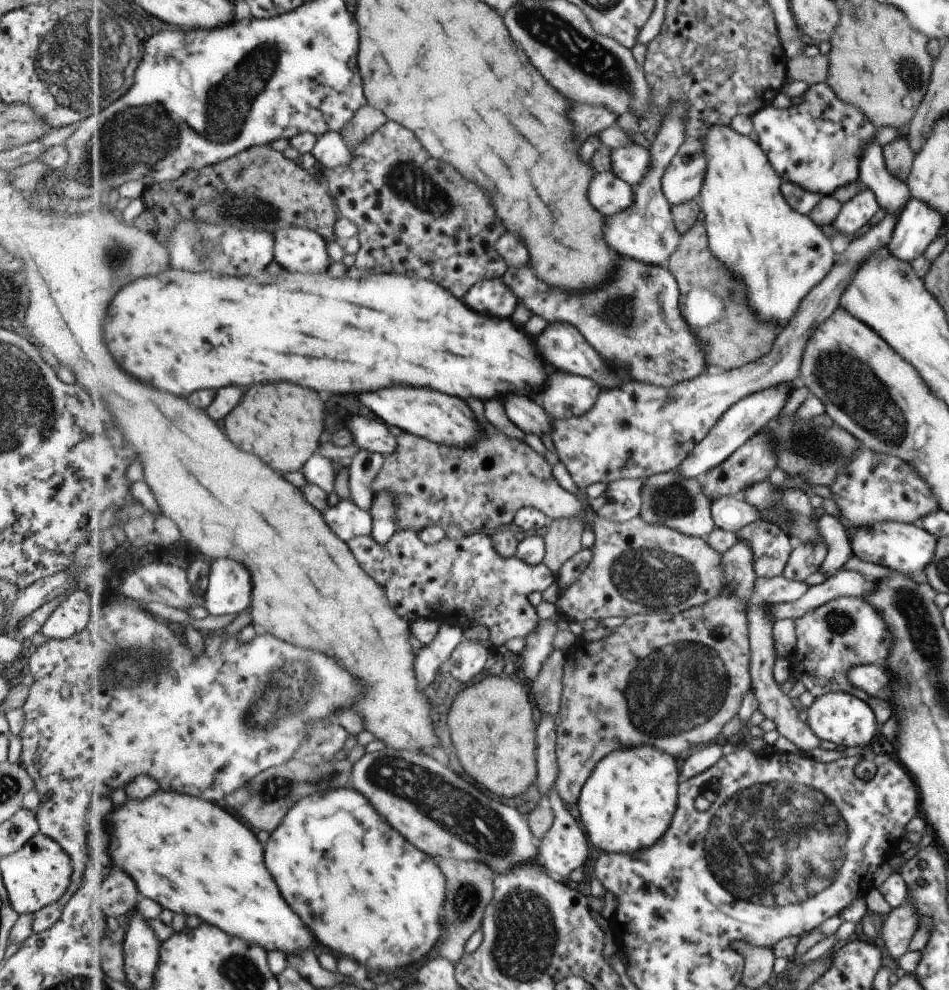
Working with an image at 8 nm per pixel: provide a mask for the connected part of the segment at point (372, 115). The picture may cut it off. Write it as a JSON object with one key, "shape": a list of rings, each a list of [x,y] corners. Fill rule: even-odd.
{"shape":[[[369,105],[363,106],[340,134],[347,143],[347,148],[353,152],[355,148],[359,148],[359,144],[367,140],[367,136],[375,134],[387,122],[388,117],[381,110]]]}

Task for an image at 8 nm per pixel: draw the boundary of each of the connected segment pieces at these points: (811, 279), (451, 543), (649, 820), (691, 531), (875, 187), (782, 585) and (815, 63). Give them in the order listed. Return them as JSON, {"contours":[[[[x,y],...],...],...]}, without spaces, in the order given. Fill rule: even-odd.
{"contours":[[[[731,126],[711,128],[701,138],[710,158],[706,183],[699,200],[705,214],[710,250],[747,280],[755,318],[785,327],[802,300],[834,267],[830,240],[808,215],[793,212],[782,196],[782,180],[774,172],[761,146]]],[[[409,528],[399,529],[385,544],[379,544],[372,534],[353,538],[348,544],[362,568],[386,589],[387,599],[403,620],[407,620],[408,623],[421,619],[435,619],[462,625],[481,624],[490,632],[490,641],[495,646],[503,646],[511,638],[525,639],[539,627],[541,618],[537,614],[537,608],[529,602],[529,594],[535,591],[543,592],[558,580],[544,563],[533,566],[518,557],[499,556],[491,536],[483,532],[463,535],[459,539],[444,537],[436,544],[430,545],[419,538],[417,531]]],[[[647,744],[611,752],[587,780],[578,810],[591,845],[600,852],[631,854],[651,848],[669,828],[677,812],[677,759]]],[[[678,468],[647,479],[643,488],[643,510],[640,516],[649,524],[665,524],[674,530],[681,530],[687,536],[697,536],[705,540],[717,528],[712,504],[703,492],[702,479],[687,480],[681,476],[681,470]]],[[[875,142],[867,144],[858,165],[858,180],[875,194],[884,212],[898,214],[910,200],[909,190],[906,182],[887,172],[883,162],[882,148]]],[[[782,575],[774,578],[757,578],[754,594],[759,595],[763,603],[785,604],[795,603],[808,590],[803,582],[786,580]]],[[[793,56],[787,62],[787,79],[805,82],[808,86],[817,83],[826,83],[827,80],[827,56]]]]}

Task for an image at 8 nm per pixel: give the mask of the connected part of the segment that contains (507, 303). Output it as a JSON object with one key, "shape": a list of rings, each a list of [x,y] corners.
{"shape":[[[502,278],[475,284],[463,300],[475,312],[505,318],[509,318],[519,305],[519,298]]]}

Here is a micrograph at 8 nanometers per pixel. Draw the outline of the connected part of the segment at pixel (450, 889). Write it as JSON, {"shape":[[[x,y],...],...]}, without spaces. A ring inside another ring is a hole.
{"shape":[[[443,860],[443,862],[439,862],[439,868],[447,876],[447,897],[446,905],[442,911],[442,926],[445,936],[447,936],[447,930],[449,930],[449,938],[447,938],[445,946],[441,948],[441,952],[437,952],[436,955],[446,957],[453,964],[459,964],[463,956],[466,956],[467,942],[475,935],[475,932],[482,929],[487,908],[494,901],[494,883],[497,874],[487,864],[479,864],[479,862]]]}

